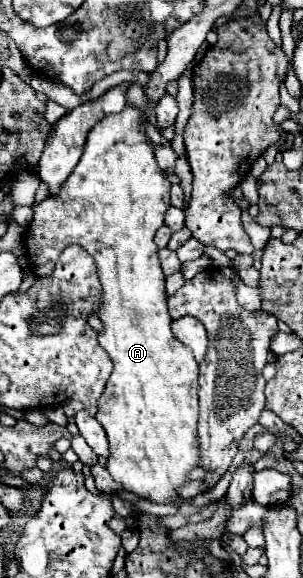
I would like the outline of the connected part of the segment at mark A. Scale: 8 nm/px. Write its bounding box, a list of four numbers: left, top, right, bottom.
[26,104,198,504]

